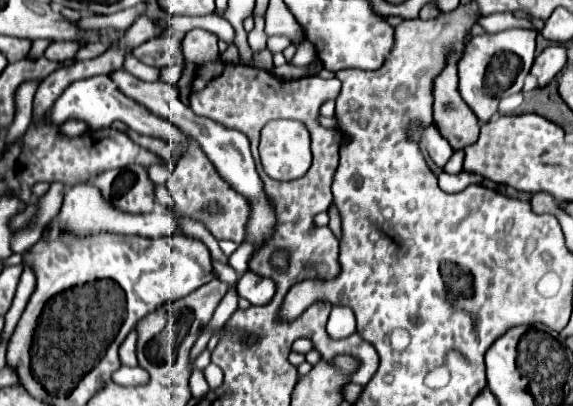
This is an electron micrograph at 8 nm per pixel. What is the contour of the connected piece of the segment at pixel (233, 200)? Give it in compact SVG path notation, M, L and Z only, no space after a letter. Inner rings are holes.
M190 140L188 152L178 160L176 170L170 174L168 190L176 200L176 214L192 216L204 222L206 228L216 236L216 240L232 240L236 244L242 244L250 204L244 196L236 194L236 190L230 190L230 186L216 174L216 168L194 140ZM208 206L218 206L218 212L210 212Z

